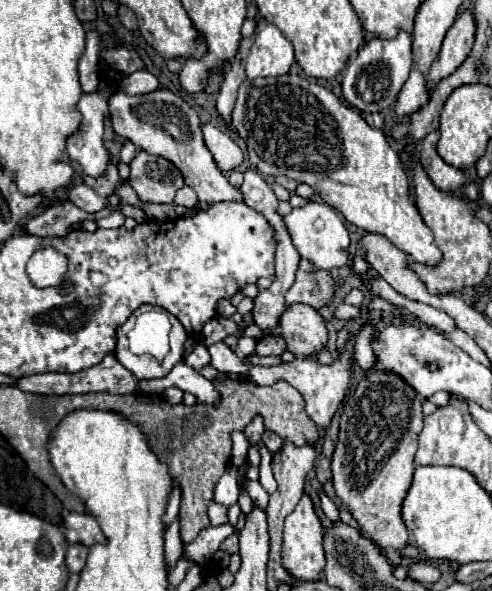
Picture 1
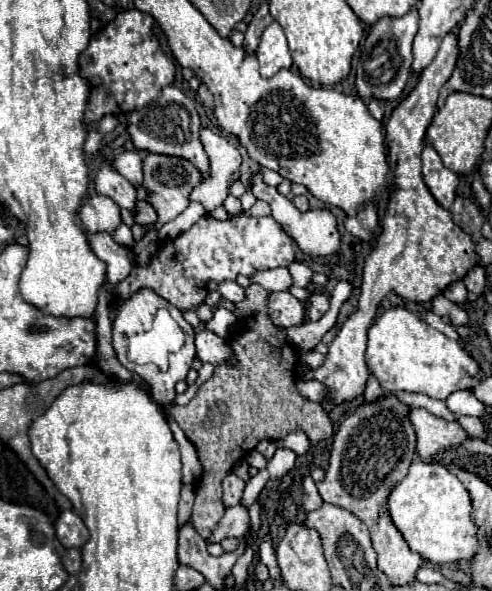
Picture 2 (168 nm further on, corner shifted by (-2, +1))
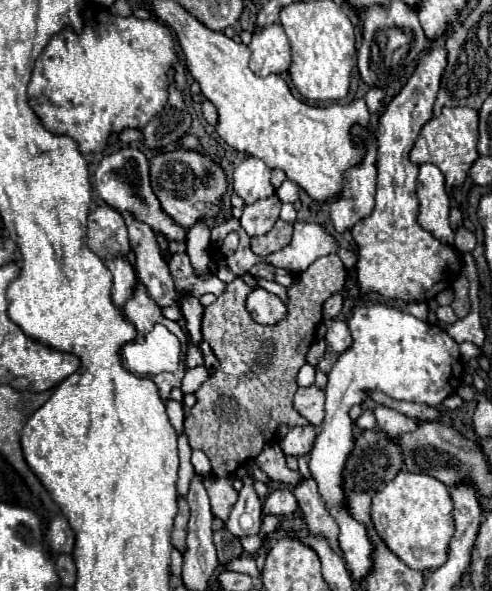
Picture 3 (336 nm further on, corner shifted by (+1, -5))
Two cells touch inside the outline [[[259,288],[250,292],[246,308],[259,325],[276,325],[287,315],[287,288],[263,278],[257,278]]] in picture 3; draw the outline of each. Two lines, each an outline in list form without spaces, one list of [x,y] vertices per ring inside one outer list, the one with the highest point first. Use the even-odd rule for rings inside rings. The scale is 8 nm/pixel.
[[[257,278],[257,280],[259,288],[266,289],[266,291],[268,291],[269,293],[277,295],[278,297],[280,297],[280,299],[282,299],[282,302],[284,302],[284,304],[287,304],[289,295],[286,287],[278,283],[273,283],[272,281],[266,281],[263,278]]]
[[[256,288],[247,297],[246,308],[259,325],[276,325],[287,315],[287,304],[266,289]]]

